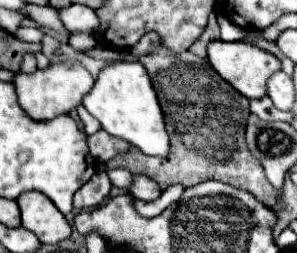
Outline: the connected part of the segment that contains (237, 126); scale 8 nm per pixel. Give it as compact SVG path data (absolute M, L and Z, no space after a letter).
M155 47L139 61L147 69L165 113L165 125L171 135L171 151L165 159L161 159L147 157L139 149L131 147L129 153L111 159L105 167L123 167L133 175L145 173L149 179L157 181L161 189L167 189L173 183L191 187L207 179L219 179L247 189L263 205L275 207L277 189L267 181L263 167L245 145L249 99L221 79L207 59L201 59L191 51L171 53L167 47Z

